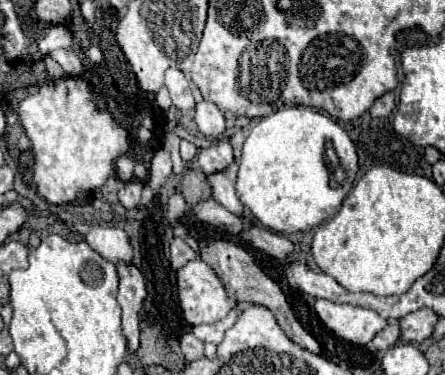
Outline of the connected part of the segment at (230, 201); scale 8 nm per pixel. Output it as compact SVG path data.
M233 162L227 170L211 174L209 182L211 182L211 188L213 188L213 200L219 202L229 212L233 212L235 216L243 216L243 204L239 202L239 198L235 194L237 164Z

